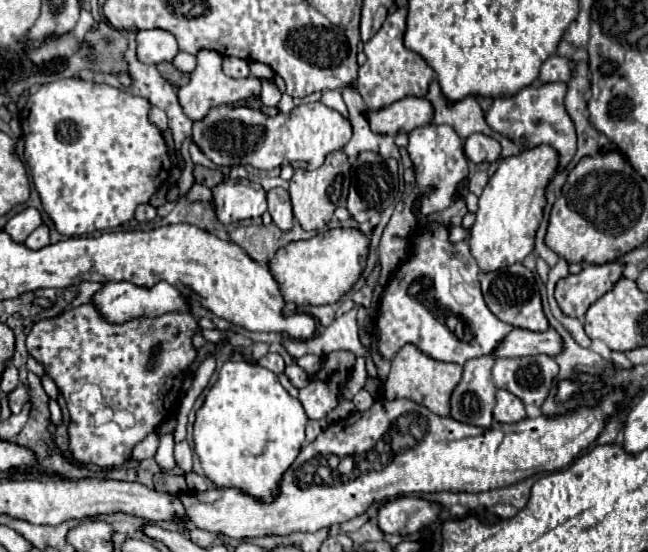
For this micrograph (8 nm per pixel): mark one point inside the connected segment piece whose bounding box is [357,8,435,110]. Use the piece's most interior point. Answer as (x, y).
(391, 72)

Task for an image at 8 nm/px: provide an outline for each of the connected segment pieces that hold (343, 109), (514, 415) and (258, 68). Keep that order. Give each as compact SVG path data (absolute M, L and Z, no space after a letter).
M325 90L321 102L323 102L325 106L329 106L329 108L335 108L335 110L337 110L339 114L343 114L345 118L349 118L347 106L345 106L345 102L343 102L343 98L341 98L341 90Z
M497 390L497 404L493 410L493 418L503 424L515 424L525 418L525 406L509 390Z
M251 62L251 64L249 64L249 68L251 68L251 74L253 74L253 76L273 80L273 70L271 70L267 64L261 64L261 62Z

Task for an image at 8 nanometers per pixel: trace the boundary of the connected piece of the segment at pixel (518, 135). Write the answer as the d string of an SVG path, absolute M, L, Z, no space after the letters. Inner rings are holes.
M533 82L531 86L523 88L515 96L495 98L485 120L495 132L511 138L521 148L531 148L531 146L541 146L541 144L555 146L555 152L559 154L557 172L563 172L577 150L575 128L563 106L565 94L567 94L567 86L563 82Z

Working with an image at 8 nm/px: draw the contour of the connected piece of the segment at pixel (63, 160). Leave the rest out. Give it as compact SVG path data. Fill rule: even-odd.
M64 69L57 80L40 86L33 96L29 96L21 120L25 160L31 166L35 188L41 196L43 210L51 216L57 232L63 236L83 236L93 230L111 230L129 222L135 208L149 202L171 170L165 140L147 118L151 104L125 90L82 80L78 73L67 76Z

